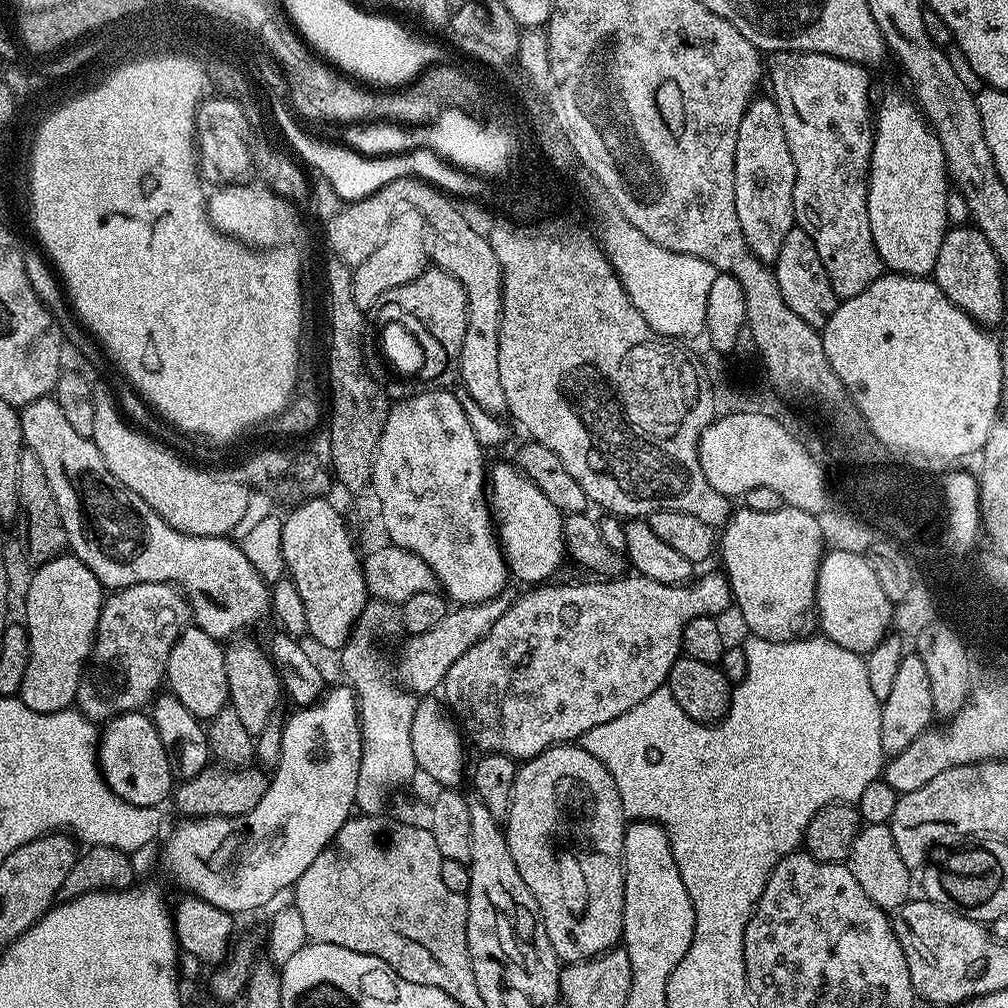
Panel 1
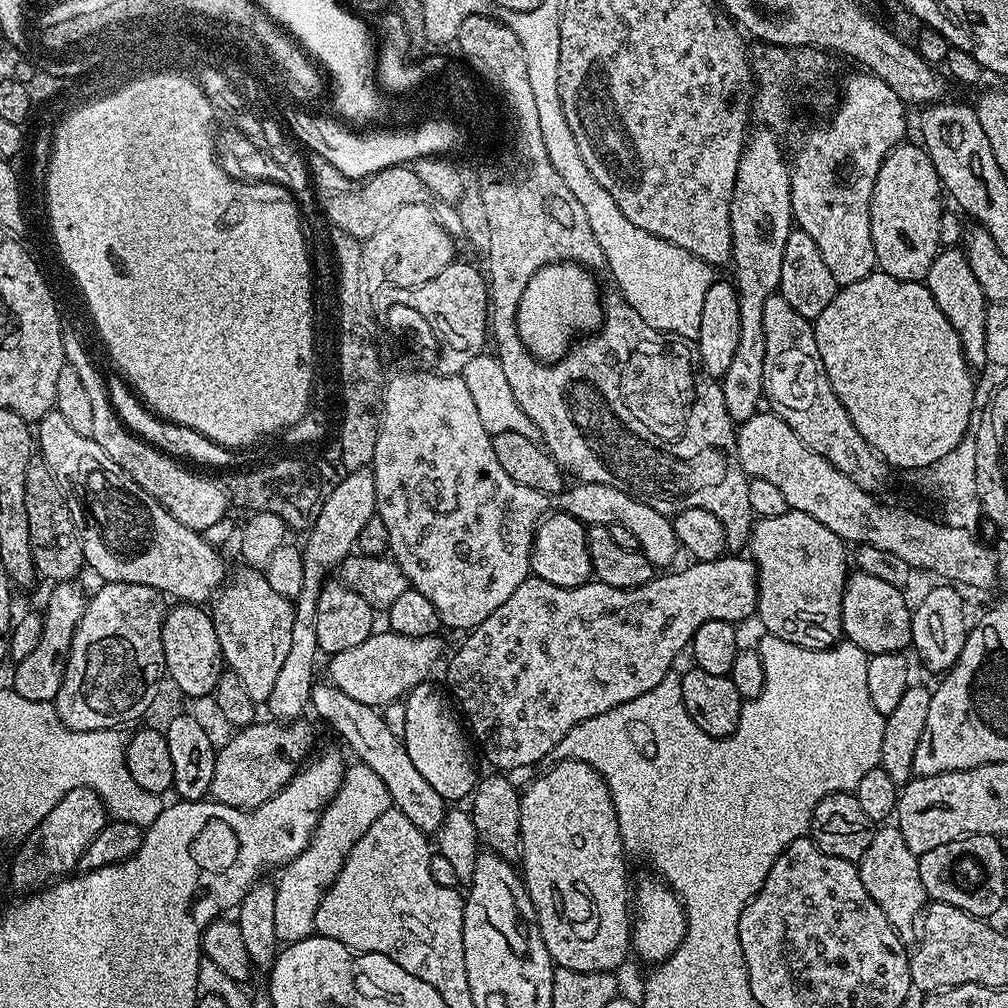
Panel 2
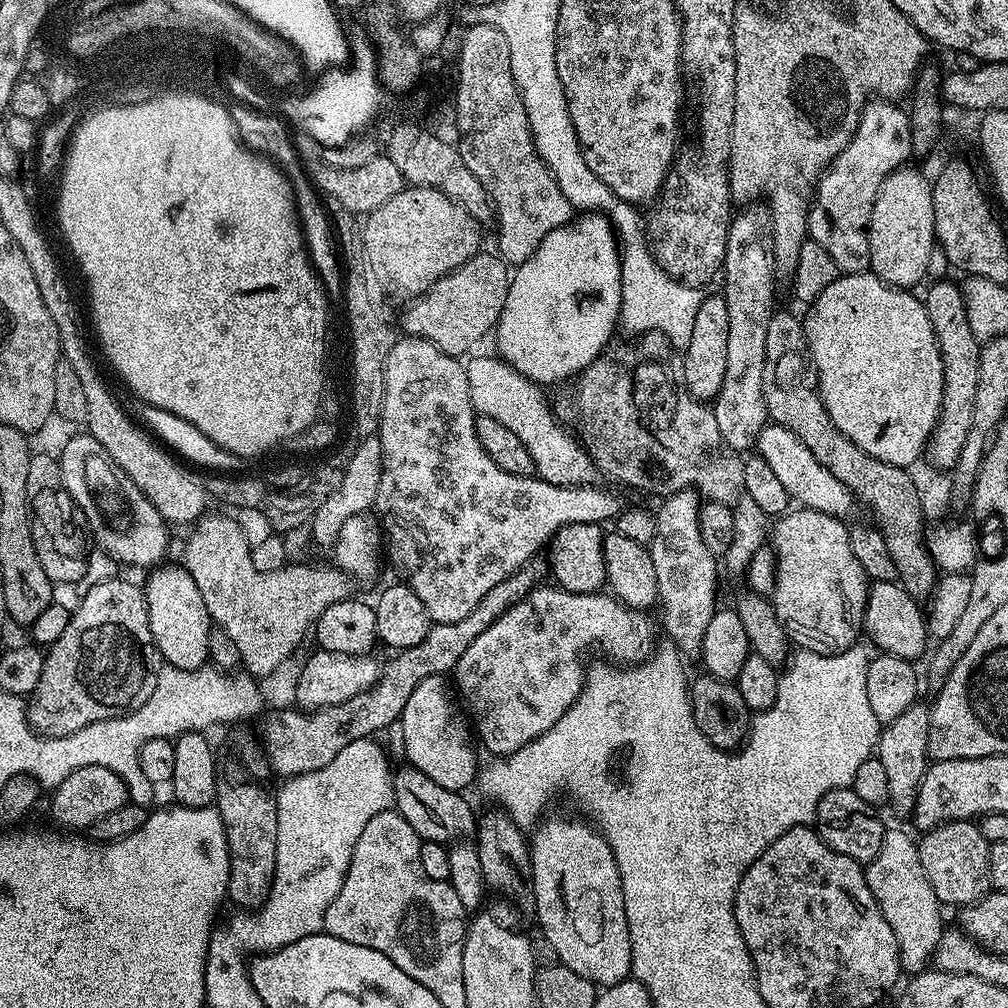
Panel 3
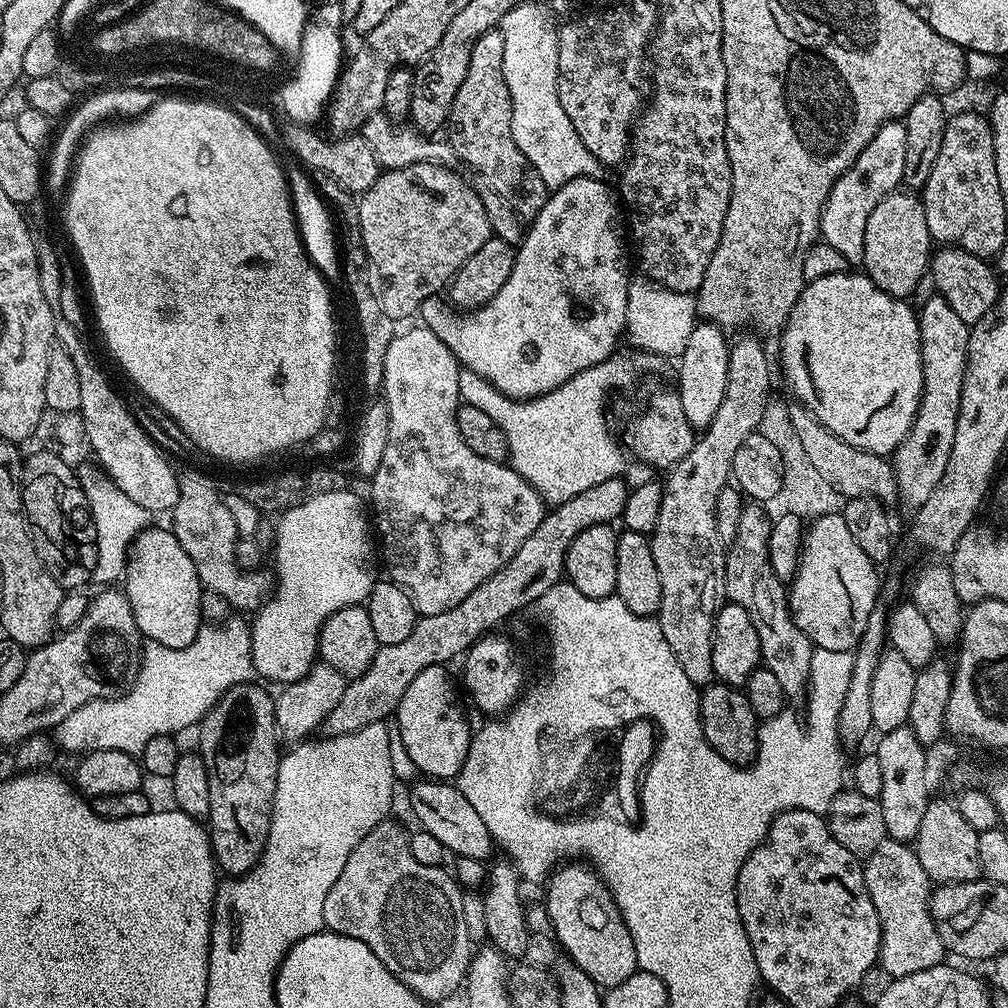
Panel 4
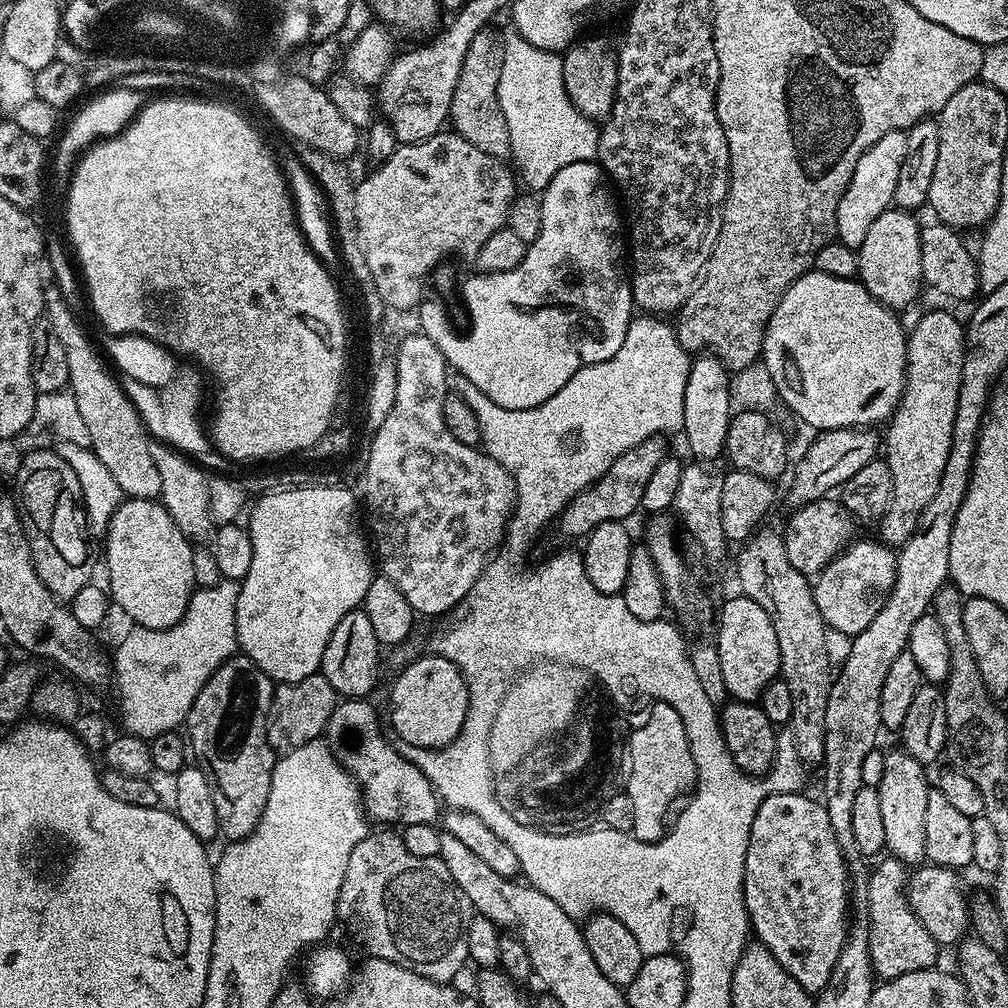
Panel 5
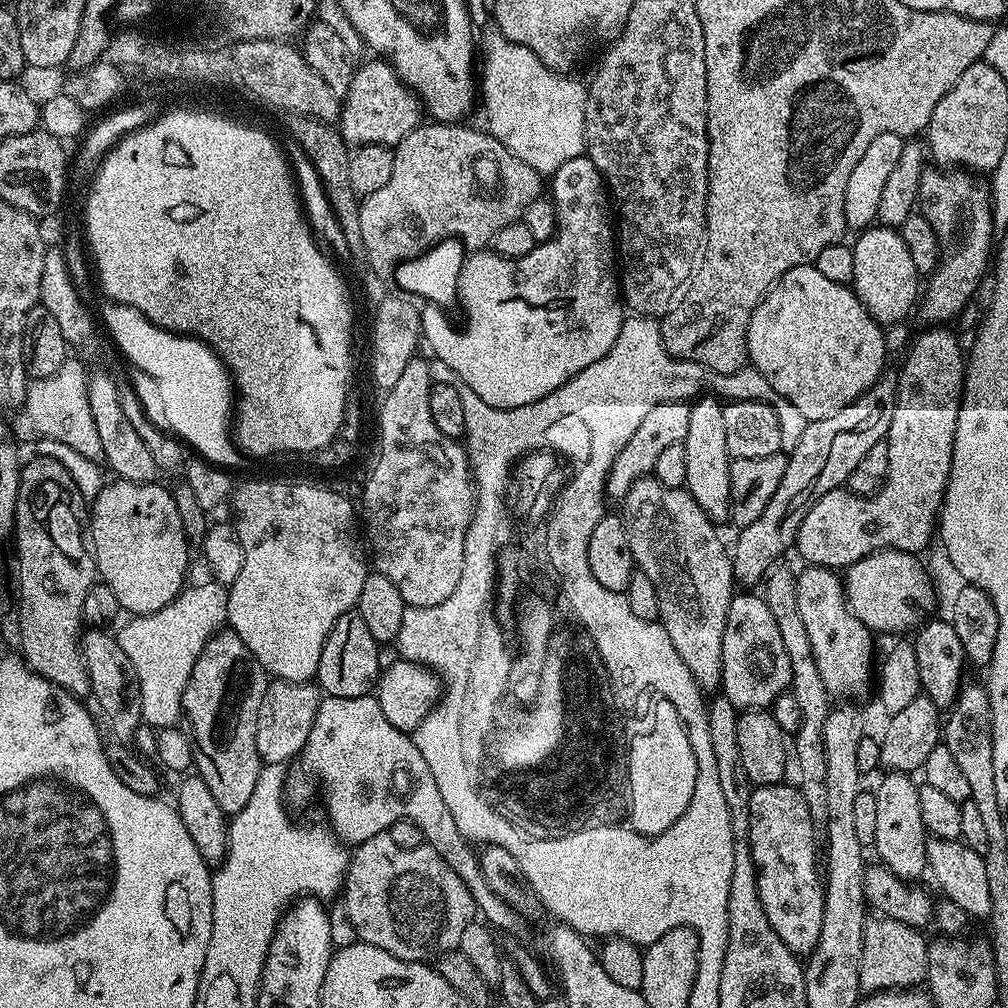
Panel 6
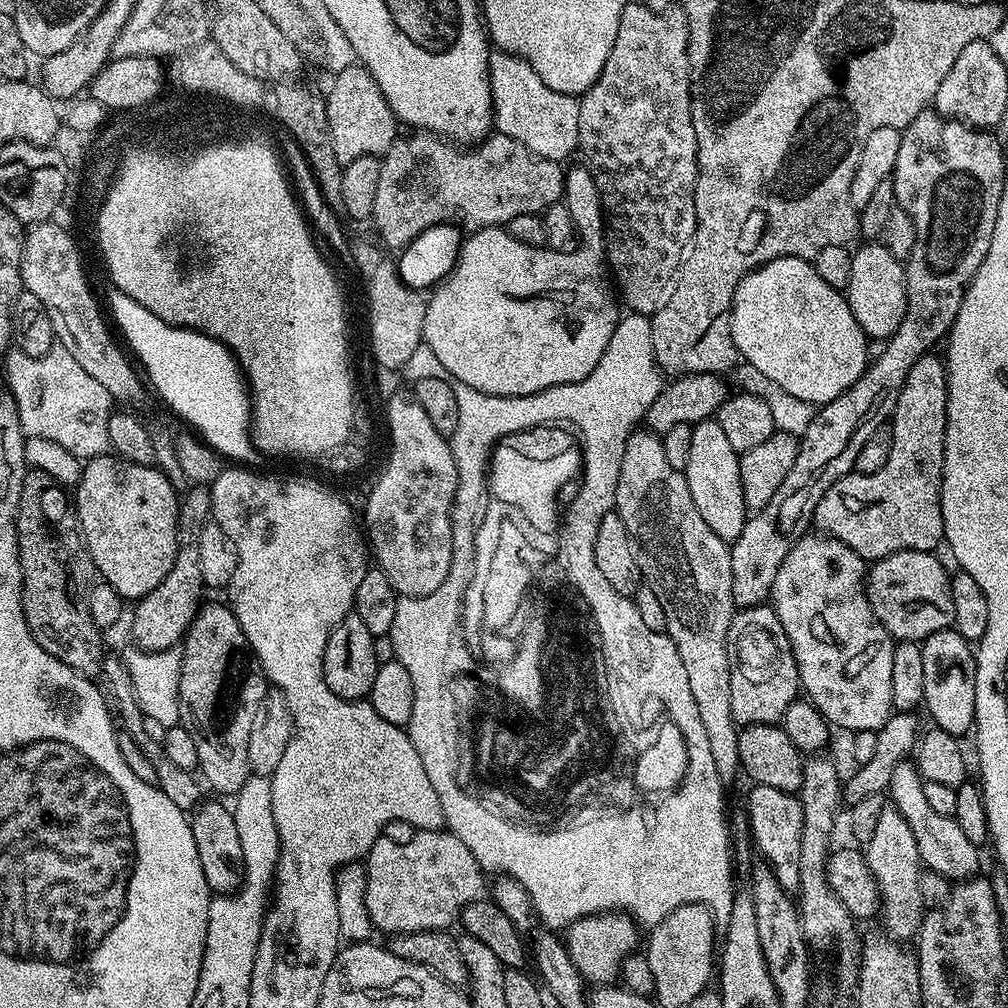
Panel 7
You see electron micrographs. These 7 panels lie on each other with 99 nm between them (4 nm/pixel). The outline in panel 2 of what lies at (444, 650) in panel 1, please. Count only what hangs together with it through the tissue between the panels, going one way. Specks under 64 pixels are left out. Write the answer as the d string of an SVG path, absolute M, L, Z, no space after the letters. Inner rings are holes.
M391 630L373 631L358 646L331 653L327 679L346 698L354 698L366 706L380 710L397 703L408 691L419 689L429 679L432 667L440 660L439 635L426 638L406 638Z

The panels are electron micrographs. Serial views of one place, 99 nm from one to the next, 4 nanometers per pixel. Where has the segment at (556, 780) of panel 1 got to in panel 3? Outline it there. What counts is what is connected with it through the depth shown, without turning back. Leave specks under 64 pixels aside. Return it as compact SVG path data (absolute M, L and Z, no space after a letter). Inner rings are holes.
M550 816L535 825L530 836L530 851L534 917L536 916L553 954L556 955L553 957L574 970L574 974L582 974L582 978L597 986L617 984L629 979L632 971L632 947L616 855L606 842L604 833L587 819L571 820L568 816Z

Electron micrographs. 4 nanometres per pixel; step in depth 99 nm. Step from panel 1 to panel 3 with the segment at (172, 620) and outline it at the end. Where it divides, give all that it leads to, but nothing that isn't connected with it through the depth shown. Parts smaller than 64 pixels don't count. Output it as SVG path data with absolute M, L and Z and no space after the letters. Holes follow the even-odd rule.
M113 578L98 582L82 598L82 602L72 613L62 638L47 649L44 657L42 678L30 693L27 701L30 726L42 736L69 736L94 722L124 716L127 712L138 710L150 694L154 694L156 675L161 665L156 664L158 653L156 643L150 634L150 618L146 610L146 598L139 583Z

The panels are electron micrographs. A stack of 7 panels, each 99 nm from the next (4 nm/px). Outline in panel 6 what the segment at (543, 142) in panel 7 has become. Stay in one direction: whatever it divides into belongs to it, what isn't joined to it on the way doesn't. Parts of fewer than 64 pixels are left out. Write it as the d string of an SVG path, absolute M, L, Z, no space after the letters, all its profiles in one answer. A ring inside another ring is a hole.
M493 34L488 40L482 76L482 104L488 107L487 131L492 133L514 158L522 158L534 171L551 174L566 162L585 155L584 127L588 89L571 80L571 75L547 68L526 46Z

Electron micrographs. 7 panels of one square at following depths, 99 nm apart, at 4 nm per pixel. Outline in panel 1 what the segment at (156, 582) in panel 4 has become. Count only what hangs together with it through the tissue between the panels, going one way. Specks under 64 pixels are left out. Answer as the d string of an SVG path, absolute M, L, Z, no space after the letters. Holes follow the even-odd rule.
M195 626L185 628L180 633L179 638L172 643L166 669L166 684L167 687L172 687L169 688L171 695L176 696L178 702L182 702L182 706L186 706L186 710L190 710L190 714L194 714L196 719L201 722L211 720L213 716L217 716L224 708L229 707L226 662L224 661L224 648L221 641L210 638L210 634L206 634L202 629Z

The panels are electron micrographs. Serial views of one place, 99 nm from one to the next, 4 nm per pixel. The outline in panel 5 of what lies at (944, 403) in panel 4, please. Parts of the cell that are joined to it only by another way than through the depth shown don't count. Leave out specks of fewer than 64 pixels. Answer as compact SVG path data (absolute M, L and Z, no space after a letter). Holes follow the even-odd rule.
M928 312L924 317L917 319L912 325L911 332L907 333L908 345L906 346L906 370L904 371L904 393L898 402L895 412L892 414L891 420L887 421L888 437L883 437L882 448L886 453L886 459L890 466L890 474L894 474L894 490L890 498L890 506L885 510L884 515L879 517L880 524L879 539L889 546L899 546L905 544L910 538L910 534L914 534L914 526L918 526L918 518L922 514L922 510L926 510L926 506L930 506L930 498L934 498L934 494L938 490L938 481L942 478L942 469L946 466L946 458L950 458L950 442L954 434L954 414L958 414L958 390L962 382L962 362L964 361L964 330L965 325L960 324L948 312Z

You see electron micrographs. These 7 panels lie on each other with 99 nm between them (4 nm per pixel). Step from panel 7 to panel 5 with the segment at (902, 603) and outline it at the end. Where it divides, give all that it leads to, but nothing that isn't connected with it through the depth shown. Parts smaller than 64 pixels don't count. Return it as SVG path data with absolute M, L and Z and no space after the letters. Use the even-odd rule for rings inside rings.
M876 538L858 540L849 543L820 571L812 589L825 625L833 633L841 632L845 638L856 636L874 622L874 614L883 606L896 577L896 552L889 545Z

